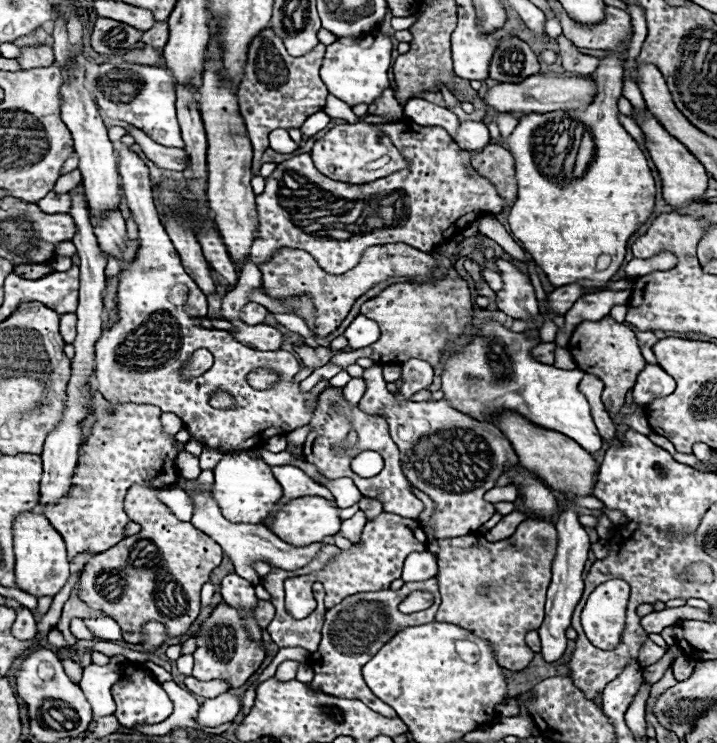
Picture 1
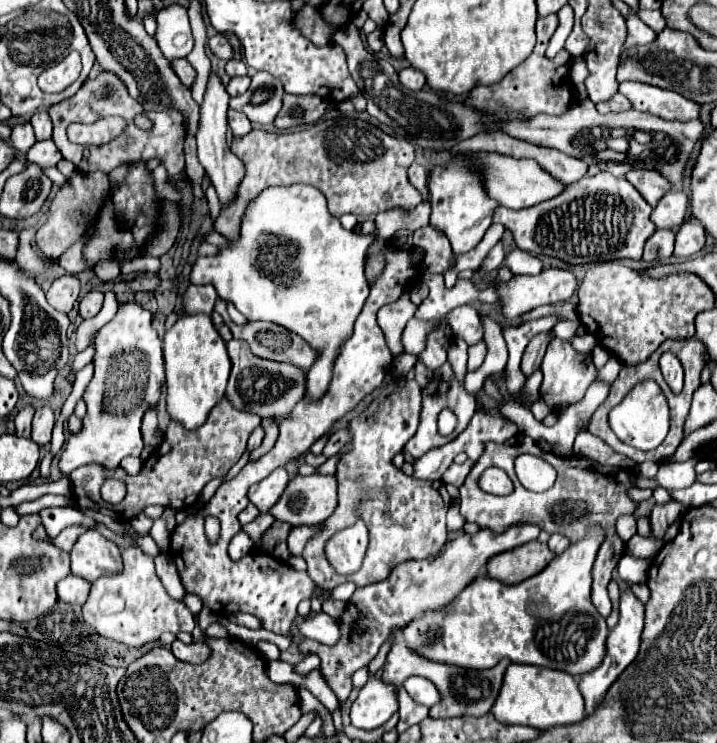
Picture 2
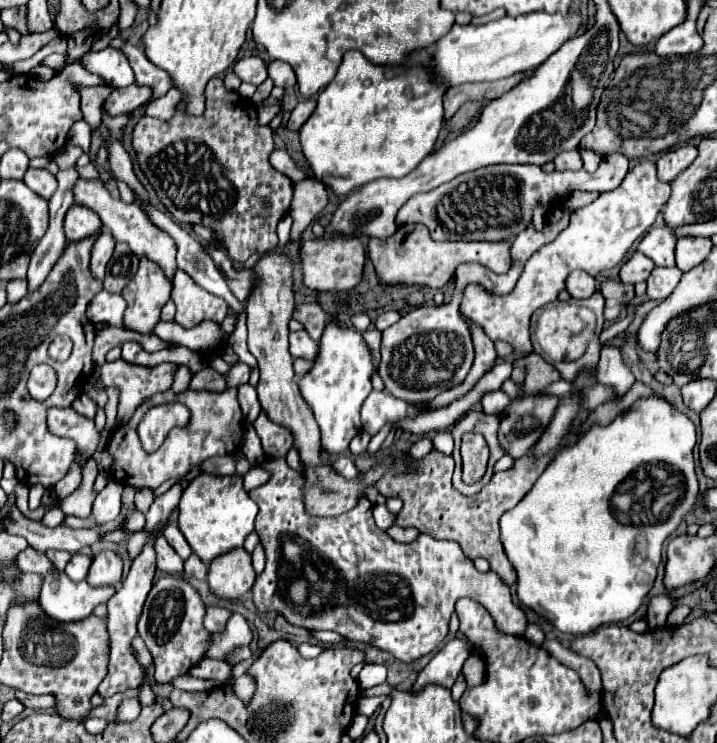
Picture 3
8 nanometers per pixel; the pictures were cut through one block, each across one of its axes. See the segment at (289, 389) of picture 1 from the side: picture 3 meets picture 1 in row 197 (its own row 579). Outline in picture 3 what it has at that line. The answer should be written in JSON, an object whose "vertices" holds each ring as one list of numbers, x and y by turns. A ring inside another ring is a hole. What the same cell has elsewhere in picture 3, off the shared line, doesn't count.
{"vertices":[[152,542,144,544,142,552,132,560,130,572,122,584,122,588,108,600,108,616,106,616,106,630,110,636,110,654,108,654,108,674,104,676,104,680,98,686,98,694,106,700,110,696,114,696,116,692,124,692,128,688,138,688,144,682,146,670,136,662,136,658,130,652,130,642,136,636,136,622,138,616,142,612,144,600,152,588,152,580,154,580,154,572,156,572,156,558,154,558,154,548]]}

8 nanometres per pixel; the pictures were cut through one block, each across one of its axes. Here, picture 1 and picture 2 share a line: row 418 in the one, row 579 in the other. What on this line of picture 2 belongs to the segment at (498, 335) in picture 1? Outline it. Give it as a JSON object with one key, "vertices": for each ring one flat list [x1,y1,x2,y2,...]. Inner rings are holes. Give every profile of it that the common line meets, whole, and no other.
{"vertices":[[592,524,584,538,570,544,566,552,556,556,540,574,518,586,478,578,478,582,462,590,442,614,426,614,426,618,412,622,404,634,406,644,436,662,478,670,492,668,502,658,562,670,576,678,596,670,606,656,606,640,610,634,606,618,600,616,590,600,592,566,604,538,602,526]]}

